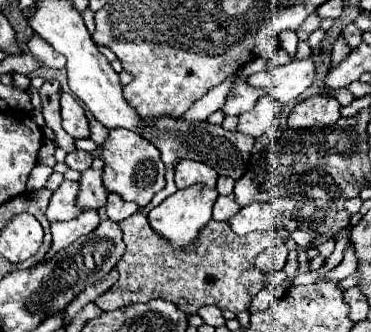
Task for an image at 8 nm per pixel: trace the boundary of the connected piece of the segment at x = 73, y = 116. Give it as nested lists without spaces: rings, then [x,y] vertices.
[[[61,93],[61,117],[63,117],[63,129],[71,137],[75,137],[75,139],[91,137],[85,111],[71,93]]]

